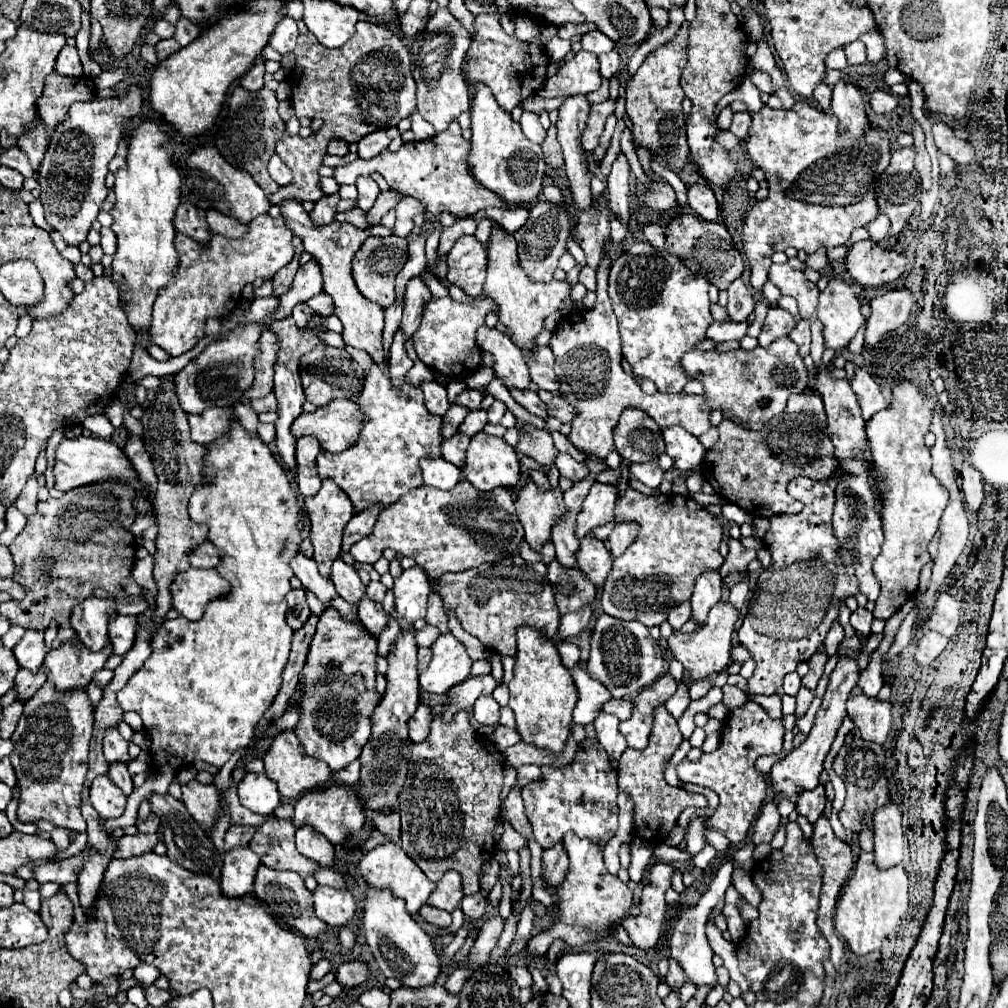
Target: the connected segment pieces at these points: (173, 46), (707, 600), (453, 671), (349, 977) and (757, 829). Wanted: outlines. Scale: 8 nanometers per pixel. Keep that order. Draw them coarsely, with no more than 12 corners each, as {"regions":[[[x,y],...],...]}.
{"regions":[[[160,40],[156,44],[158,60],[168,58],[180,46],[176,40]],[[720,570],[704,572],[692,594],[692,618],[704,624],[720,602]],[[446,632],[432,644],[420,686],[434,694],[470,676],[466,646]],[[352,960],[336,970],[338,982],[350,990],[370,978],[364,962]],[[768,800],[756,820],[752,842],[770,842],[780,828],[778,804]]]}

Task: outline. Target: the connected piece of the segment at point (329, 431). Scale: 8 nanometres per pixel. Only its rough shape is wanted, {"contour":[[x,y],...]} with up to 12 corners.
{"contour":[[334,400],[302,412],[292,424],[296,438],[316,436],[328,452],[356,442],[362,410]]}

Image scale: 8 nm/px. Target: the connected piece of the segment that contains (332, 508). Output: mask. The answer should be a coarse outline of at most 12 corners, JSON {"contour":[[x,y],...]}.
{"contour":[[330,478],[306,498],[309,539],[322,576],[354,508]]}

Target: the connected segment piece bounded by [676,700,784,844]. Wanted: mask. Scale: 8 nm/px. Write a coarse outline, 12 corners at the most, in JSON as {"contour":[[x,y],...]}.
{"contour":[[748,700],[716,752],[688,758],[682,782],[712,788],[706,818],[740,844],[766,798],[758,756],[782,752],[782,720]]}

